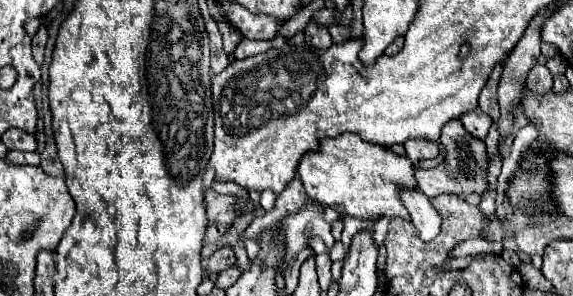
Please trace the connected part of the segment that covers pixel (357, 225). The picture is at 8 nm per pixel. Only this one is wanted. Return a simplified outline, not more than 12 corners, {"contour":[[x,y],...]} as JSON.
{"contour":[[344,215],[342,245],[348,253],[350,241],[364,227],[368,229],[366,219]]}

